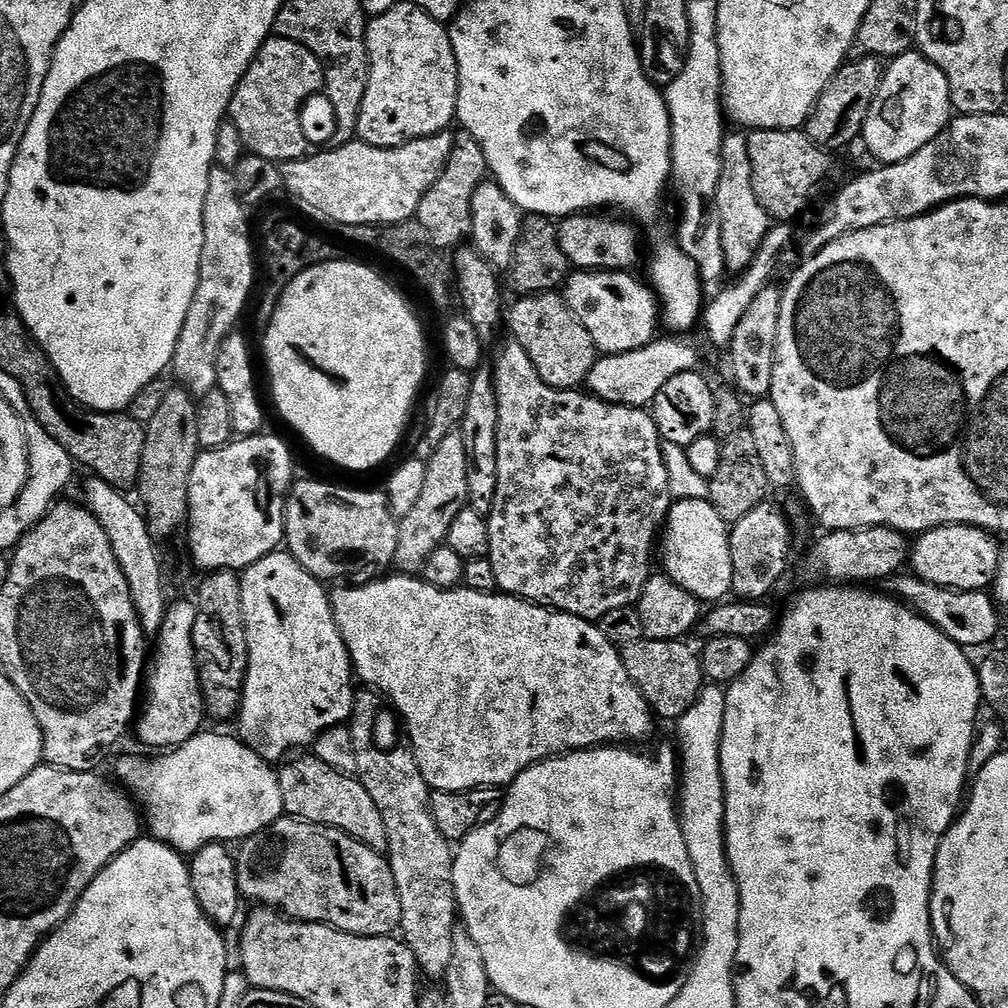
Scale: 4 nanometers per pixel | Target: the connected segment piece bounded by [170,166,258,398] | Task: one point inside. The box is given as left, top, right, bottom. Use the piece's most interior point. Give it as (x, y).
(227, 271)

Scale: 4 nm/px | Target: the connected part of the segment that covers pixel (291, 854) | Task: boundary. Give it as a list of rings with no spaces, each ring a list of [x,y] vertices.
[[[281,818],[260,833],[256,833],[239,845],[240,852],[235,853],[236,873],[241,897],[245,901],[256,900],[261,905],[267,906],[285,916],[289,920],[301,920],[307,924],[329,924],[340,932],[349,932],[355,936],[392,936],[400,926],[400,903],[398,902],[398,886],[394,886],[394,874],[390,870],[387,859],[381,853],[375,852],[370,846],[358,842],[347,832],[340,832],[336,828],[327,828],[325,824],[310,824],[306,820],[295,818]]]

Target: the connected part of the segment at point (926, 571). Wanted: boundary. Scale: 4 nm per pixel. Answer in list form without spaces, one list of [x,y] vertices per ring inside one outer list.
[[[943,524],[917,540],[920,541],[910,548],[910,568],[918,579],[956,592],[983,592],[993,587],[1000,554],[1000,544],[993,533],[965,524]]]

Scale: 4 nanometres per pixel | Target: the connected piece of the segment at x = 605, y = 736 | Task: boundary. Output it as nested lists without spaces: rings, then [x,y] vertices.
[[[395,574],[396,576],[388,576],[385,580],[376,580],[373,584],[360,584],[357,588],[340,588],[337,592],[331,593],[332,613],[336,619],[338,630],[342,634],[342,638],[348,647],[348,657],[352,659],[352,666],[357,677],[360,676],[365,680],[369,689],[375,690],[386,697],[397,717],[402,721],[403,731],[408,731],[408,740],[410,743],[410,751],[416,755],[418,766],[422,770],[422,778],[426,778],[429,789],[437,792],[469,792],[471,788],[500,788],[501,786],[511,785],[513,780],[517,780],[527,768],[539,764],[542,760],[550,760],[554,756],[563,756],[570,752],[582,752],[586,748],[599,748],[601,746],[628,746],[632,740],[644,740],[648,736],[648,731],[652,728],[652,720],[654,721],[654,713],[644,700],[644,695],[638,690],[638,686],[630,678],[630,674],[626,674],[626,666],[624,665],[624,657],[621,649],[615,648],[610,642],[606,642],[606,638],[601,634],[599,627],[593,621],[583,620],[577,616],[571,616],[565,612],[557,612],[550,608],[541,608],[539,604],[533,604],[529,601],[520,599],[519,596],[510,596],[507,594],[493,594],[490,592],[475,592],[463,586],[451,588],[449,592],[446,590],[438,590],[434,586],[430,586],[423,578],[417,578],[412,574]]]

